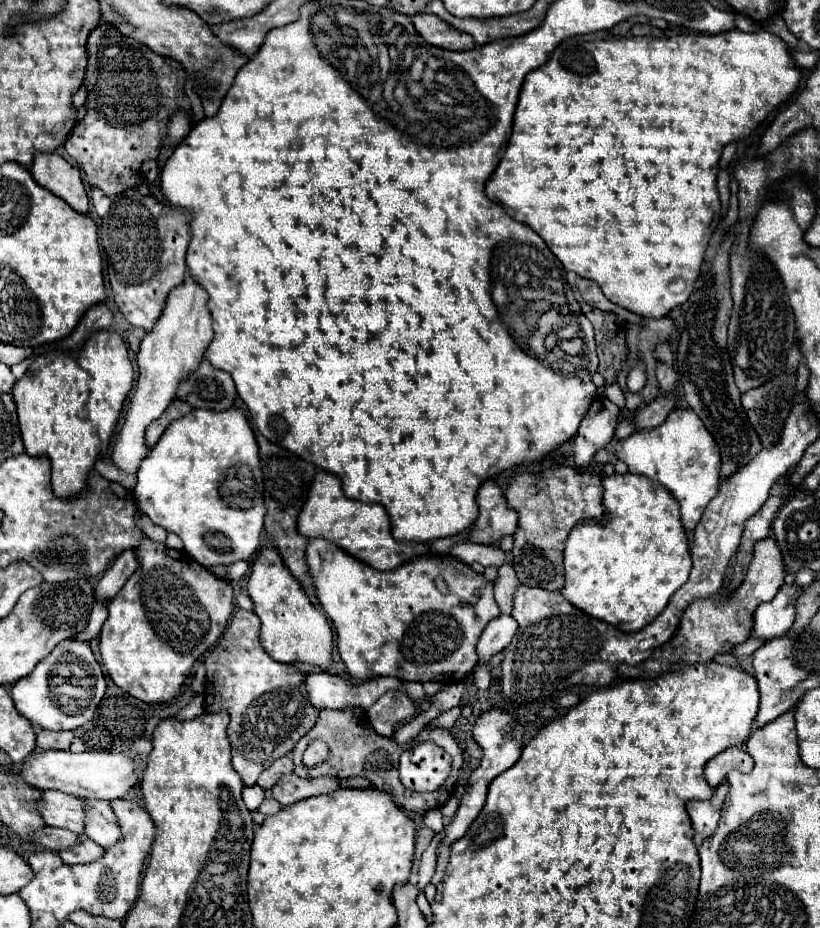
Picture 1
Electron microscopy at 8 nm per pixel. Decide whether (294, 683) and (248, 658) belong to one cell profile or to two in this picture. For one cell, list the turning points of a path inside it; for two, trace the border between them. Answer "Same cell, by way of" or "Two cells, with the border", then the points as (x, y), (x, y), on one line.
Same cell, by way of (261, 668)

